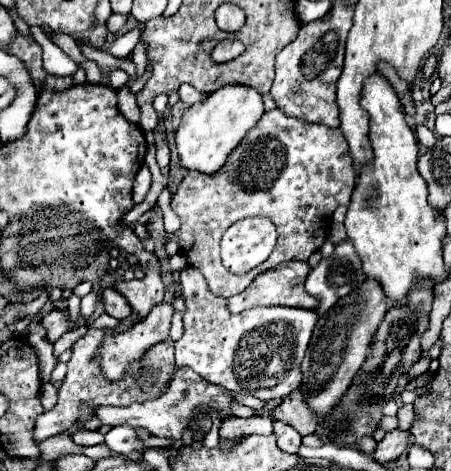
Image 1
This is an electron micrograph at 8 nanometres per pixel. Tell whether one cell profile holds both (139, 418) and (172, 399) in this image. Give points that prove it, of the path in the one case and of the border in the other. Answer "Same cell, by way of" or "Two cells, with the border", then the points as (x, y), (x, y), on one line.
Same cell, by way of (141, 420)

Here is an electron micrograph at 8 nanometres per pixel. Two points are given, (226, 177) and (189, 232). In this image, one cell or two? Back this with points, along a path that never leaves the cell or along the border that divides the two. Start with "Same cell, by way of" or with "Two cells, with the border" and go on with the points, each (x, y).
Same cell, by way of (190, 212)

